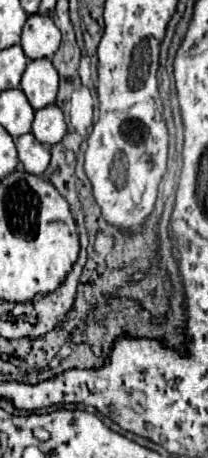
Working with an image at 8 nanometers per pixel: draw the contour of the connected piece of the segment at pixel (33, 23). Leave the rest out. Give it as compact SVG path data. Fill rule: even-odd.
M29 16L23 26L21 48L29 60L53 58L61 46L61 32L49 16Z

